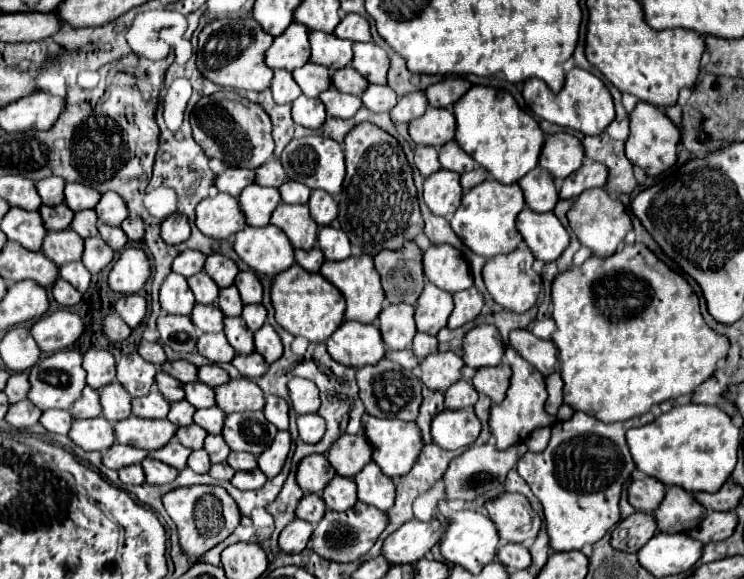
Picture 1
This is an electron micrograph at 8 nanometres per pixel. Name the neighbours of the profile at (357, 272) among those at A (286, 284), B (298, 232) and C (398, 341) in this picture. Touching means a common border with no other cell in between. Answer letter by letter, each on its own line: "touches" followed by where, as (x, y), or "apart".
A: touches (337, 289)
B: apart
C: touches (379, 313)

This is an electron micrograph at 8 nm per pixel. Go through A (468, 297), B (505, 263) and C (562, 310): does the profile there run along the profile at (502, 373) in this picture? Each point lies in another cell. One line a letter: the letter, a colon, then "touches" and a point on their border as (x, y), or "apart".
A: apart
B: apart
C: apart

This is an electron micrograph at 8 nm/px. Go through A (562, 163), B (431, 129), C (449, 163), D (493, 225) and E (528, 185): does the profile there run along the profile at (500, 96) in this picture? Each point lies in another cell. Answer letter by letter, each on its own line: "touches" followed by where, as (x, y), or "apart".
A: touches (541, 150)
B: touches (455, 123)
C: touches (464, 151)
D: touches (501, 182)
E: touches (526, 173)

